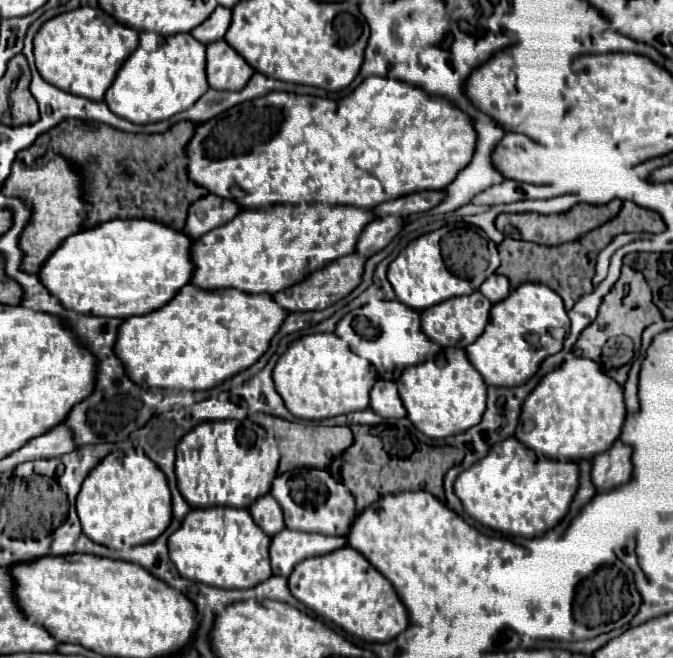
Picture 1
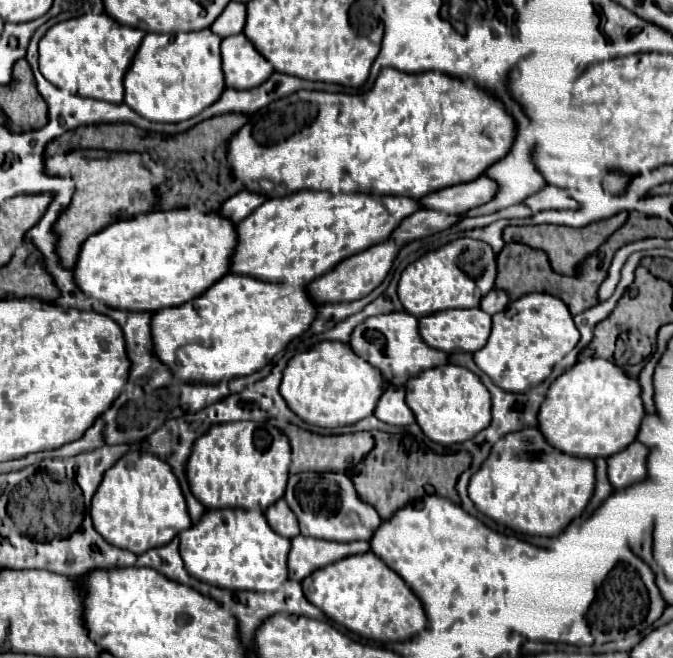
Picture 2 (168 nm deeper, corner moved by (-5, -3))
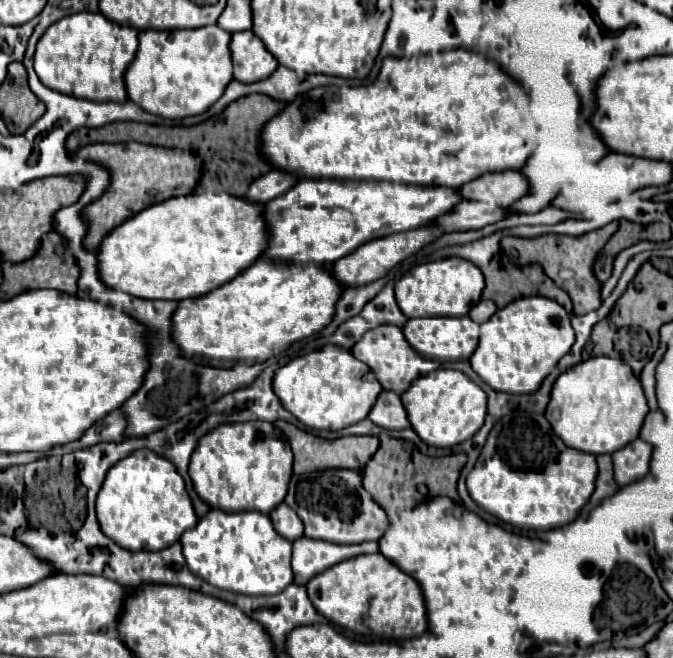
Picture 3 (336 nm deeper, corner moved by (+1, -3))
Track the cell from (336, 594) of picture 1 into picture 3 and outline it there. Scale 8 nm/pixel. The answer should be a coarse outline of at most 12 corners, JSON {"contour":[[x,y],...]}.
{"contour":[[381,553],[309,581],[321,615],[359,635],[427,631],[419,583]]}

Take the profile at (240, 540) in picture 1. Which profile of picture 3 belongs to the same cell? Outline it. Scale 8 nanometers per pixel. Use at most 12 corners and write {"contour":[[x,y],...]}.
{"contour":[[211,509],[181,545],[225,591],[273,595],[293,545],[265,513]]}

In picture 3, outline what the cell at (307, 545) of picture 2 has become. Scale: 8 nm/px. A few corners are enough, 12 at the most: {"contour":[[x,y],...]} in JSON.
{"contour":[[301,537],[293,541],[297,585],[379,543],[337,545]]}

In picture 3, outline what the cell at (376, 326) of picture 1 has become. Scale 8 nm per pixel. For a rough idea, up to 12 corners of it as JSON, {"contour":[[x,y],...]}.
{"contour":[[395,325],[367,331],[351,349],[385,391],[405,393],[439,369]]}

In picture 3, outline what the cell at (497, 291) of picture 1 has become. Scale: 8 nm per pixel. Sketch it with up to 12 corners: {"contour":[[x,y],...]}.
{"contour":[[479,301],[469,311],[475,323],[485,323],[495,311],[493,301]]}

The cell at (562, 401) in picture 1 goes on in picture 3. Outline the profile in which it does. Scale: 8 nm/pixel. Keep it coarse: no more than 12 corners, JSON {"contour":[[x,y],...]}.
{"contour":[[591,357],[559,375],[545,417],[567,447],[637,439],[649,407],[631,367]]}

